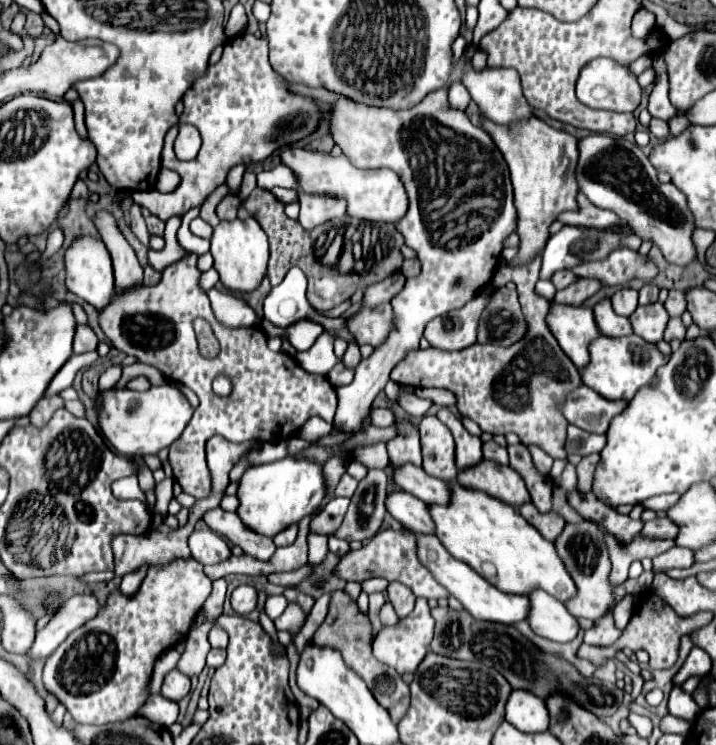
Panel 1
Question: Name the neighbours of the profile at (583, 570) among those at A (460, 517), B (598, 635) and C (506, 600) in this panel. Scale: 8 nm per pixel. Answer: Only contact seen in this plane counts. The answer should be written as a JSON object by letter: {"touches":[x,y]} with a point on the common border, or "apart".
{"A":{"touches":[568,572]},"B":{"touches":[602,616]},"C":"apart"}

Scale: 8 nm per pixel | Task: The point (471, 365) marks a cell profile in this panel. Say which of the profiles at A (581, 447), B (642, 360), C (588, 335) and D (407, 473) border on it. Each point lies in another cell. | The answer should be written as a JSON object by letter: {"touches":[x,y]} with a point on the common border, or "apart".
{"A":{"touches":[565,440]},"B":{"touches":[581,377]},"C":{"touches":[557,341]},"D":"apart"}

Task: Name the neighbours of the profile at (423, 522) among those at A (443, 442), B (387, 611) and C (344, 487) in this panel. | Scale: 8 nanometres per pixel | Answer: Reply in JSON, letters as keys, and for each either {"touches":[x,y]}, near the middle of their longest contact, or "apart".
{"A":"apart","B":"apart","C":"apart"}

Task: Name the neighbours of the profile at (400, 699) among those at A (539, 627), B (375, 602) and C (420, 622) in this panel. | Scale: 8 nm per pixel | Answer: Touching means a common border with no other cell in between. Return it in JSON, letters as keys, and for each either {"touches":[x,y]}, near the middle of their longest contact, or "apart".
{"A":"apart","B":{"touches":[371,625]},"C":{"touches":[383,661]}}

